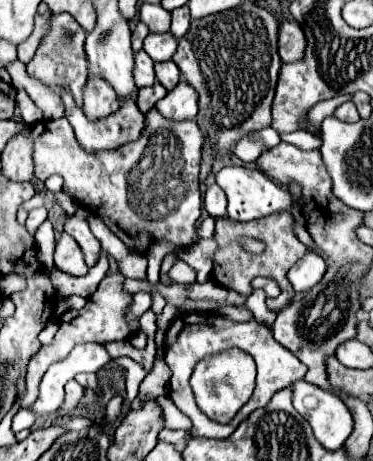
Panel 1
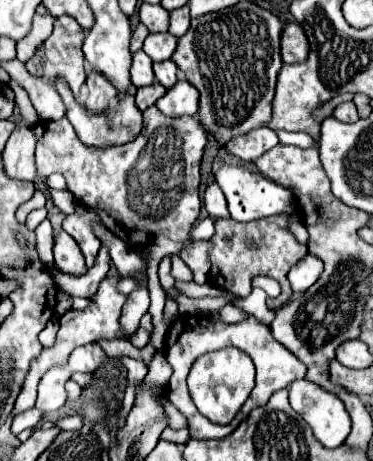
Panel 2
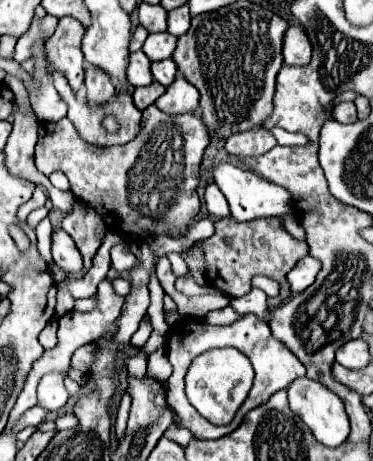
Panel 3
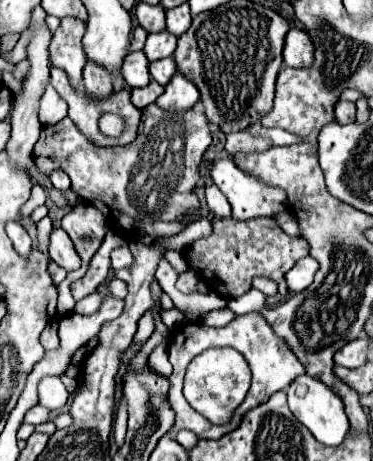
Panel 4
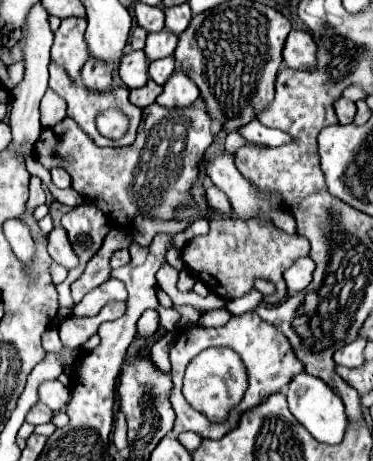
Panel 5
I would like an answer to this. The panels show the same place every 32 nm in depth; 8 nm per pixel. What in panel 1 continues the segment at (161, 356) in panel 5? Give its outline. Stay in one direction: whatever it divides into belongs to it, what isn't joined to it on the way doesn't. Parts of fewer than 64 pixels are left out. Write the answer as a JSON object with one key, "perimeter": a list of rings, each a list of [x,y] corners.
{"perimeter":[[[156,358],[152,370],[146,374],[146,378],[144,378],[142,384],[140,384],[140,394],[138,394],[138,398],[132,402],[132,408],[140,408],[140,402],[142,402],[144,396],[158,398],[158,396],[166,394],[166,386],[168,386],[170,374],[172,374],[172,372],[168,370],[168,364],[166,364],[162,358]]]}

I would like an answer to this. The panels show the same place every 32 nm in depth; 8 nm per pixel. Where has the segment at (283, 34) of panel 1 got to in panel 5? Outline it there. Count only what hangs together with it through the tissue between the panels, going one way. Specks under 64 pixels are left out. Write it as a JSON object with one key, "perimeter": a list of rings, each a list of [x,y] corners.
{"perimeter":[[[292,30],[284,46],[284,62],[288,68],[296,70],[314,70],[318,66],[318,46],[310,32]]]}

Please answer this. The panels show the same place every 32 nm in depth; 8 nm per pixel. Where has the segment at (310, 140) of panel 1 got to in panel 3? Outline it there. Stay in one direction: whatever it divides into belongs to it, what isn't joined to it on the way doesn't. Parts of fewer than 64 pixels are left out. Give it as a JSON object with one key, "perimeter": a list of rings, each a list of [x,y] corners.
{"perimeter":[[[274,128],[272,130],[272,136],[282,146],[302,146],[302,144],[308,142],[304,134],[292,134],[292,132],[286,132],[286,130],[280,130],[280,128]]]}

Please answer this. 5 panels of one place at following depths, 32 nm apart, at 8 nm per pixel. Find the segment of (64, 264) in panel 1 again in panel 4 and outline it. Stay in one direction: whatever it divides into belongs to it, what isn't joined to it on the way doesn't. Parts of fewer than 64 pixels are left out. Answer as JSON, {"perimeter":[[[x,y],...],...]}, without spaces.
{"perimeter":[[[54,228],[50,234],[50,246],[48,246],[50,258],[62,266],[64,270],[76,270],[80,266],[80,256],[72,248],[72,240],[66,236],[62,228]]]}

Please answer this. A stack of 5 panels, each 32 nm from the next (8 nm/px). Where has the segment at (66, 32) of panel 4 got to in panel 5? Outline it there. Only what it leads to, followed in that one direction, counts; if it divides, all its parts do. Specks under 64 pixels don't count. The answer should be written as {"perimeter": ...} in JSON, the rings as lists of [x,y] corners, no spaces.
{"perimeter":[[[64,18],[60,28],[54,32],[52,60],[66,68],[66,72],[76,80],[80,68],[88,60],[88,46],[84,40],[86,18]]]}

